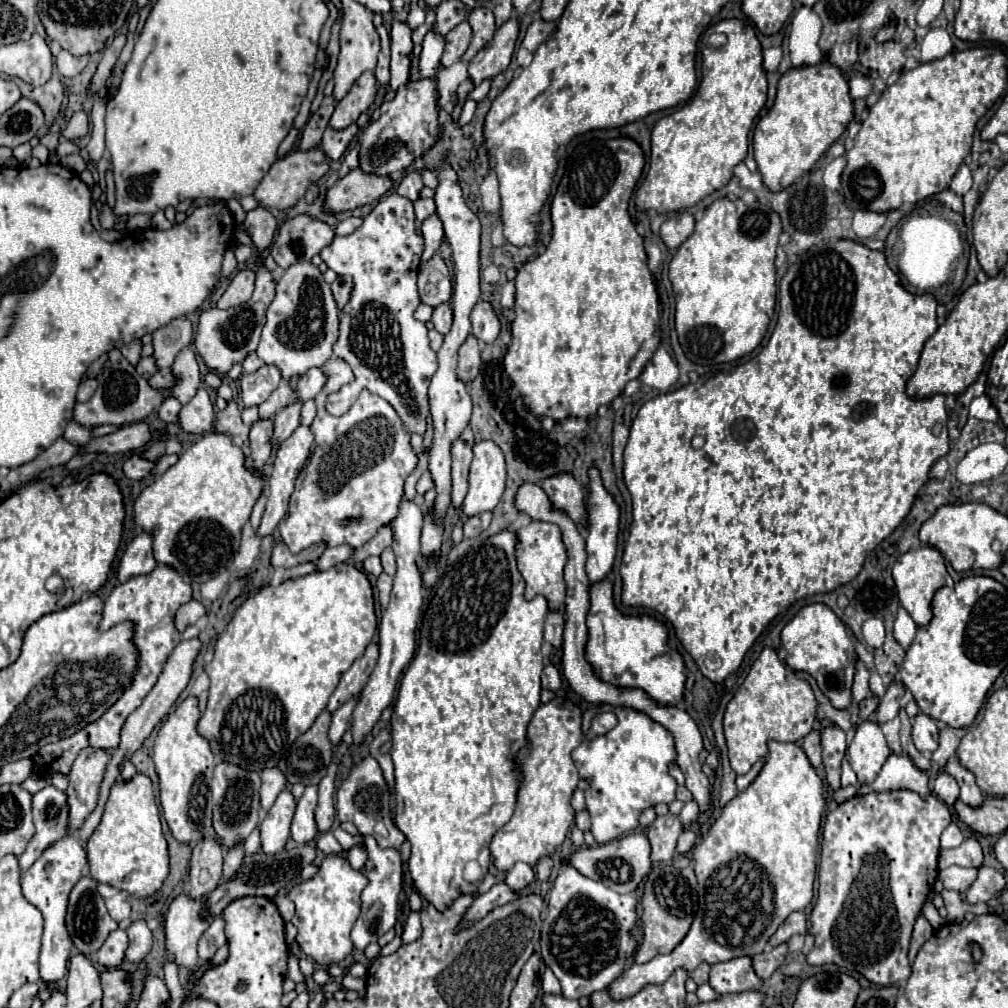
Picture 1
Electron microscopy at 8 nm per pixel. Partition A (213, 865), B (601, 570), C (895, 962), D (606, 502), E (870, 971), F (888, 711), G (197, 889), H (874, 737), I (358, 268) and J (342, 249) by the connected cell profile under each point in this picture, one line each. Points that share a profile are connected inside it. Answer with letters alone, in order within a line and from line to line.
A G
B D
C E
F
H
I J

